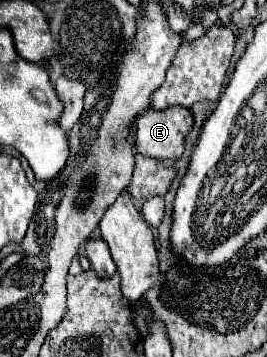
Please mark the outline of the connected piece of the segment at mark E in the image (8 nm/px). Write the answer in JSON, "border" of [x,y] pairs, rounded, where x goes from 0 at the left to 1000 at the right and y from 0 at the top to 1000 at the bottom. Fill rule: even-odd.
{"border":[[[689,300],[539,311],[502,333],[502,423],[569,445],[659,451],[689,429],[689,384],[719,345],[719,322]]]}

